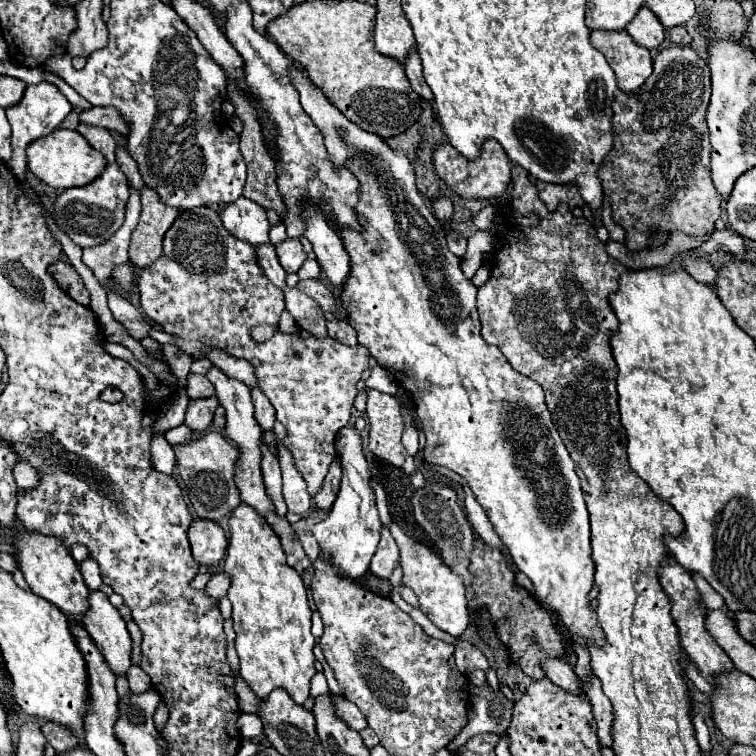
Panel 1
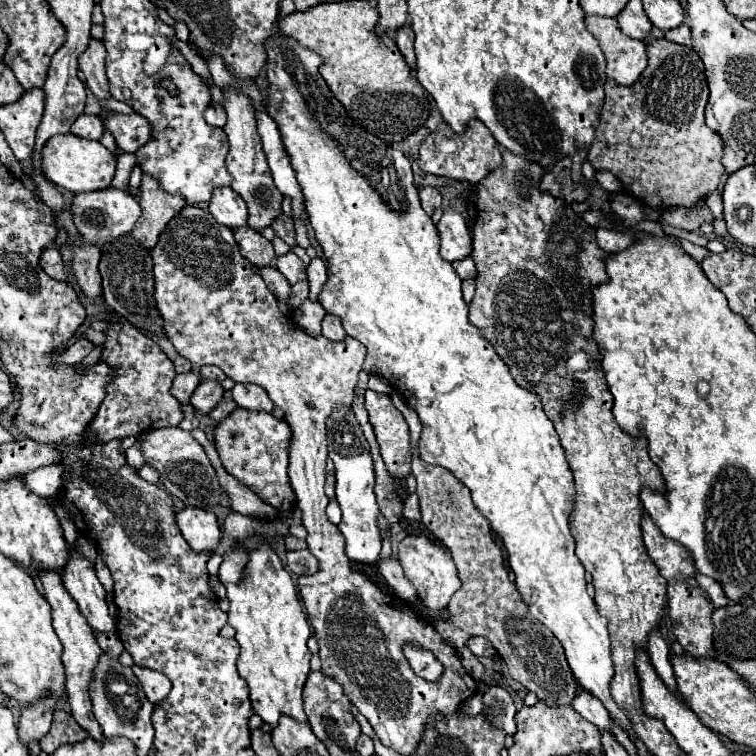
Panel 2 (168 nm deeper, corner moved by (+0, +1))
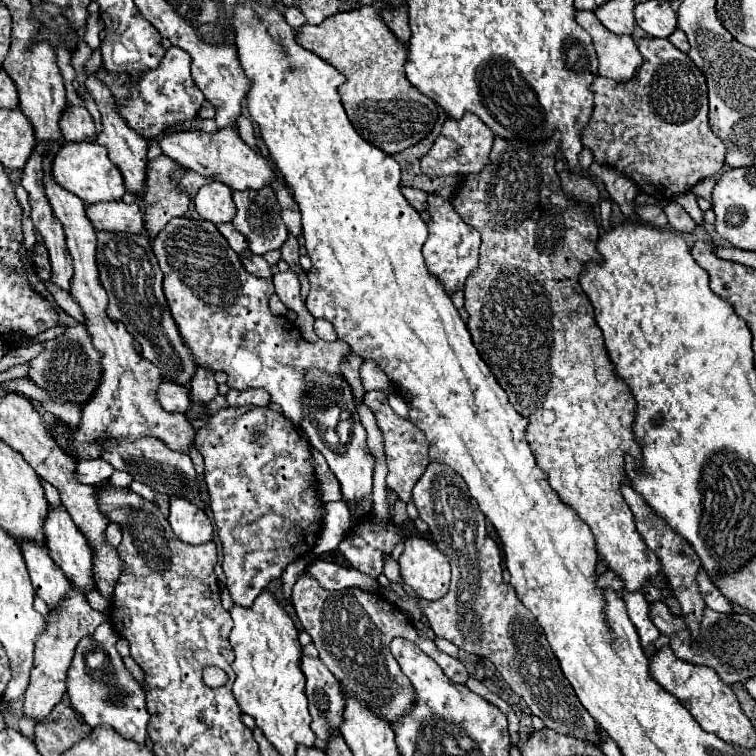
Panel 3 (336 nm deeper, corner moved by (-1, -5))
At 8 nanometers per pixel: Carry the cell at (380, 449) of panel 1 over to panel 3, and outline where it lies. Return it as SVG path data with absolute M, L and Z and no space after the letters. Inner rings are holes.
M369 391L365 393L365 403L371 407L371 411L375 413L377 425L383 433L383 441L385 441L385 455L387 455L387 467L389 467L389 475L387 475L387 487L395 489L399 499L409 503L411 501L411 489L417 483L417 479L423 475L425 467L429 465L429 457L427 457L427 441L423 437L423 433L405 417L399 417L387 403L385 393L381 391Z

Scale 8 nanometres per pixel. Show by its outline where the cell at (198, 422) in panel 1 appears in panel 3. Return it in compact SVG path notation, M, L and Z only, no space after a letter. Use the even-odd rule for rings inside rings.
M199 367L193 381L191 381L191 397L193 401L199 401L207 405L217 395L217 383L213 379L213 371Z

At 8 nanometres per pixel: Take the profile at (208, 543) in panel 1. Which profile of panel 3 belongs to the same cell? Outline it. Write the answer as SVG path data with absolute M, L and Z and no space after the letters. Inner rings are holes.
M171 497L169 511L171 513L169 513L167 521L169 521L173 533L181 541L193 543L193 545L201 545L201 543L211 541L213 525L203 509L199 509L197 505L187 501L185 497Z

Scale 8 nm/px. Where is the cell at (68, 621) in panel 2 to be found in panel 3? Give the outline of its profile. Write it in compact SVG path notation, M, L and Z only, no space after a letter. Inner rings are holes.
M23 541L19 543L23 551L23 559L31 577L31 583L35 587L35 593L49 605L55 607L67 589L71 589L71 583L63 575L63 571L51 561L49 549L35 541Z

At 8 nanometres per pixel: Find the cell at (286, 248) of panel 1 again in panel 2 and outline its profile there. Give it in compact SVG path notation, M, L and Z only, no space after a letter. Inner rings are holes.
M288 251L286 255L280 255L276 259L276 267L290 281L290 285L294 285L296 281L306 279L306 267L304 267L302 259L294 251Z

